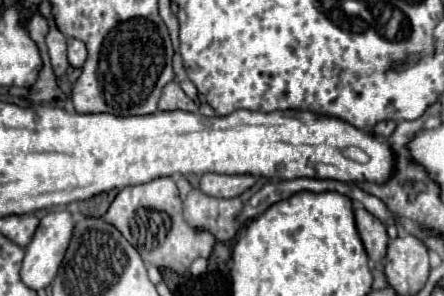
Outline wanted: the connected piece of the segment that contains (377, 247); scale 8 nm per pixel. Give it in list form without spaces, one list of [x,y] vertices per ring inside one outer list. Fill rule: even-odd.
[[[361,203],[355,205],[355,221],[357,221],[357,231],[363,239],[369,259],[381,261],[385,257],[387,245],[389,245],[389,235],[387,235],[383,221],[379,221],[375,215],[371,215]]]

